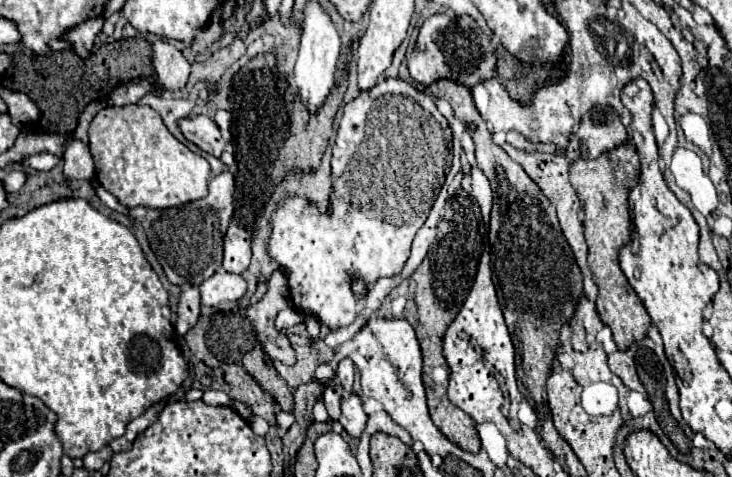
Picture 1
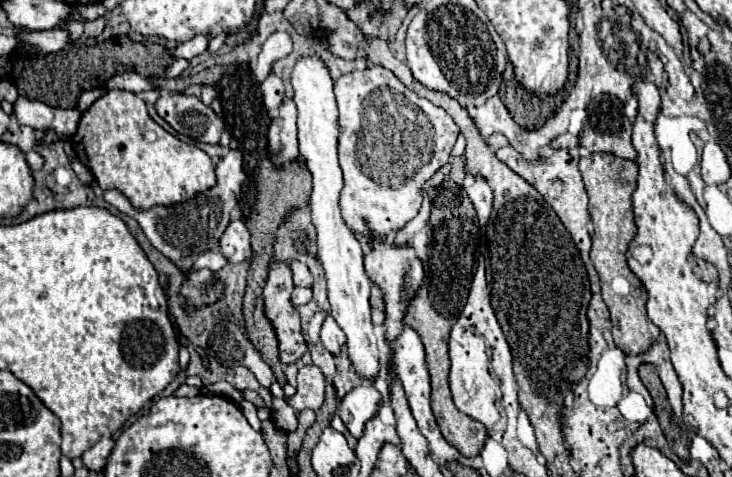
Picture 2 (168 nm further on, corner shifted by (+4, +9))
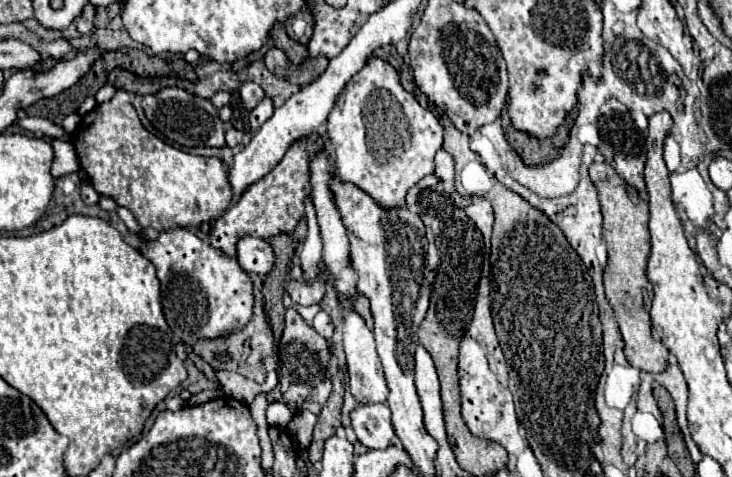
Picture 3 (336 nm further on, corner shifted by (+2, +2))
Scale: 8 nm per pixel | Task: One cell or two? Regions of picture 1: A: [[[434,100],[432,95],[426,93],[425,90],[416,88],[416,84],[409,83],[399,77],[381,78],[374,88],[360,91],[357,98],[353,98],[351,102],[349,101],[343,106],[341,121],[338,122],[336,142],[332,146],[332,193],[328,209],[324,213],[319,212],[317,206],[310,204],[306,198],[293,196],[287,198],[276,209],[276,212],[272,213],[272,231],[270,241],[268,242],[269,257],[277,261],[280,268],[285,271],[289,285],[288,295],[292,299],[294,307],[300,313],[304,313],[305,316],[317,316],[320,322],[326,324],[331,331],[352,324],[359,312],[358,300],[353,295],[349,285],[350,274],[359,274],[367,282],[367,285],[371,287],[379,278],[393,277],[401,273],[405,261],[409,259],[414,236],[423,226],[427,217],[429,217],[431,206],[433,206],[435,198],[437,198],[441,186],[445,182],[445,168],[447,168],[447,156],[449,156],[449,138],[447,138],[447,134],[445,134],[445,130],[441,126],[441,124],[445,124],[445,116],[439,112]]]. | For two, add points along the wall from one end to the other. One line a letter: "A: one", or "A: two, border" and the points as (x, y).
A: one

